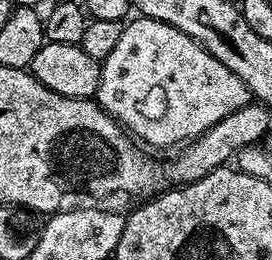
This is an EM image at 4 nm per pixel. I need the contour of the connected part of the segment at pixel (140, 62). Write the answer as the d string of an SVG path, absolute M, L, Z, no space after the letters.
M148 16L135 19L124 24L122 38L102 61L94 99L137 141L175 149L250 103L242 78L226 70L197 40L166 22Z

